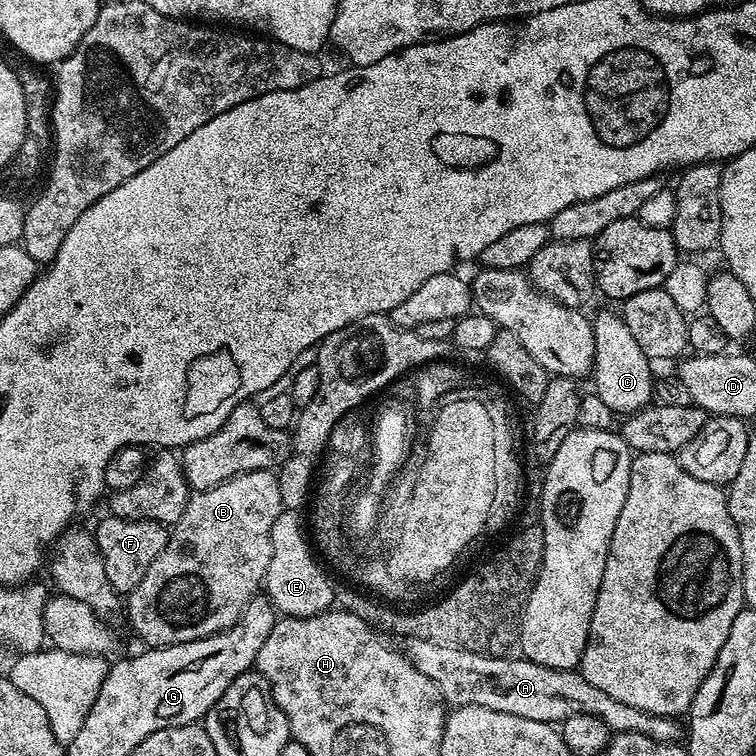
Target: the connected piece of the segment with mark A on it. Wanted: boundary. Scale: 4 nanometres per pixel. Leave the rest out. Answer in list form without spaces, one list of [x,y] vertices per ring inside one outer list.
[[[409,640],[403,645],[402,651],[411,664],[438,686],[440,695],[451,707],[478,705],[500,713],[530,718],[531,721],[542,721],[544,724],[560,724],[576,714],[593,714],[602,718],[602,722],[613,733],[646,734],[655,741],[668,743],[675,743],[682,734],[681,725],[679,728],[679,723],[673,717],[650,715],[632,704],[618,702],[610,694],[591,686],[576,670],[542,666],[522,656],[483,656],[470,650],[458,650],[454,646],[438,646],[438,642],[425,640]]]

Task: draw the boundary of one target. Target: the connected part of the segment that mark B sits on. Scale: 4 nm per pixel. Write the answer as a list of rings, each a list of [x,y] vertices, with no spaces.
[[[259,468],[256,472],[243,472],[240,476],[231,476],[229,480],[210,490],[189,495],[182,518],[176,521],[171,529],[168,545],[162,550],[162,554],[158,554],[158,558],[154,558],[154,562],[150,562],[150,570],[146,570],[142,582],[138,582],[138,586],[134,586],[134,590],[126,596],[126,616],[128,612],[128,620],[132,623],[133,630],[145,640],[144,644],[153,648],[164,648],[178,643],[194,642],[196,639],[221,632],[236,623],[247,604],[261,591],[264,575],[272,557],[272,527],[281,511],[276,472],[266,468]]]

